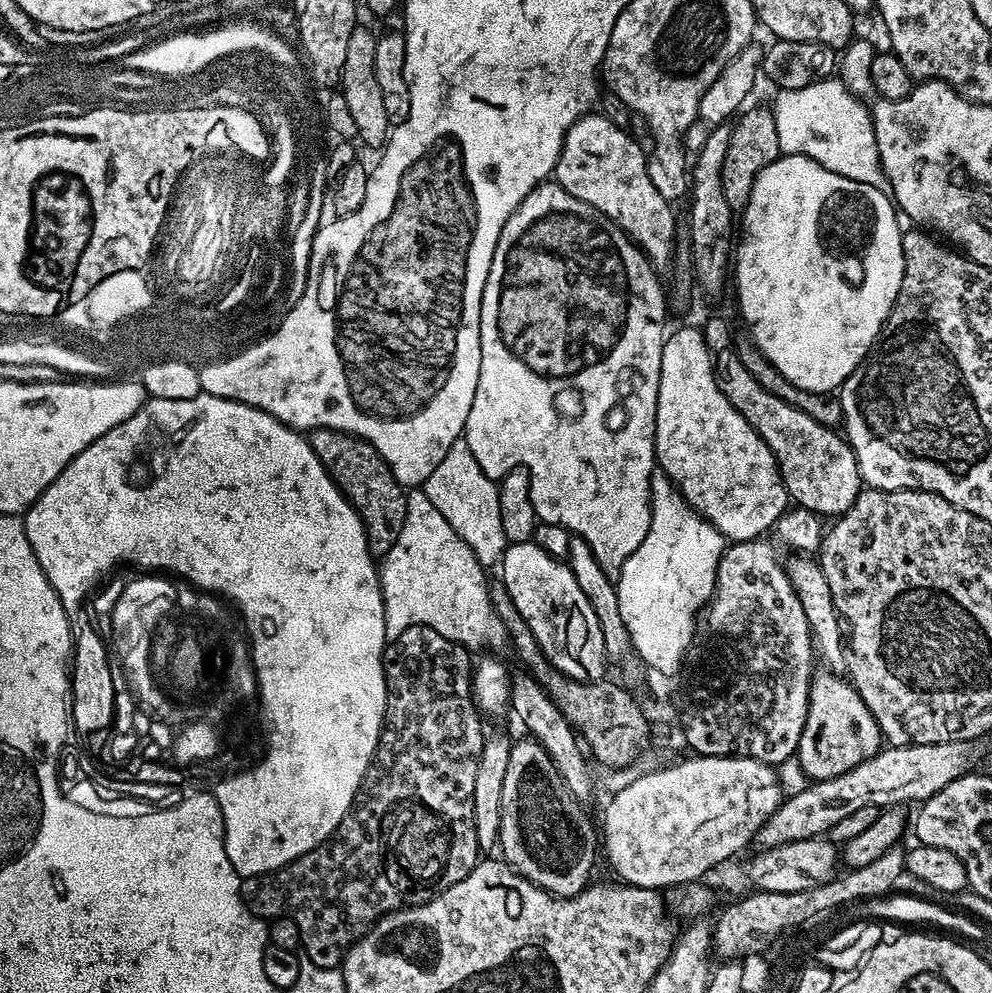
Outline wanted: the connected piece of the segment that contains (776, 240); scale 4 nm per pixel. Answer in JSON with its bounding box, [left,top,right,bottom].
[734,155,904,393]

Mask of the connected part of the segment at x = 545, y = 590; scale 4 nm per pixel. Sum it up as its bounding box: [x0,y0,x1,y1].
[502,542,606,680]

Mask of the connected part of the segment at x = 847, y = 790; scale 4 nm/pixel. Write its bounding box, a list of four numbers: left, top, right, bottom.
[755,740,976,849]

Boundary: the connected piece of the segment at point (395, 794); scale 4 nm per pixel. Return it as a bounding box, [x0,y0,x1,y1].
[243,624,486,969]

